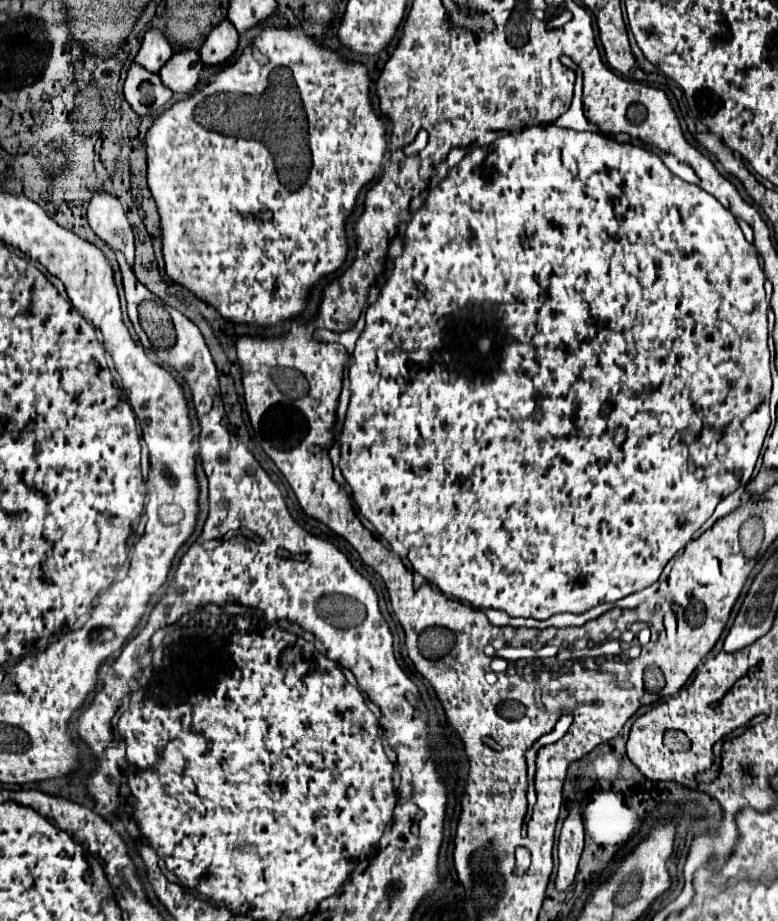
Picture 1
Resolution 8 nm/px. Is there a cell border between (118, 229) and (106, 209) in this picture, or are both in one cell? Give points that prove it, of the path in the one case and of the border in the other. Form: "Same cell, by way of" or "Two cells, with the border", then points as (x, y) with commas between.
Same cell, by way of (106, 224)

